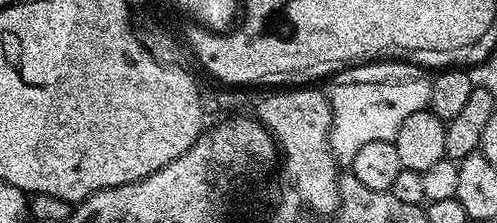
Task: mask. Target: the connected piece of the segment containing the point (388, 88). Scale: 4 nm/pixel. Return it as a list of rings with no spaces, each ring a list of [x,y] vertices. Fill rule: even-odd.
[[[355,80],[352,84],[335,84],[329,88],[331,102],[331,153],[335,155],[336,165],[349,166],[361,146],[369,142],[394,140],[397,130],[405,123],[409,114],[424,111],[431,102],[431,80],[395,80],[392,84],[382,84],[379,80]]]

